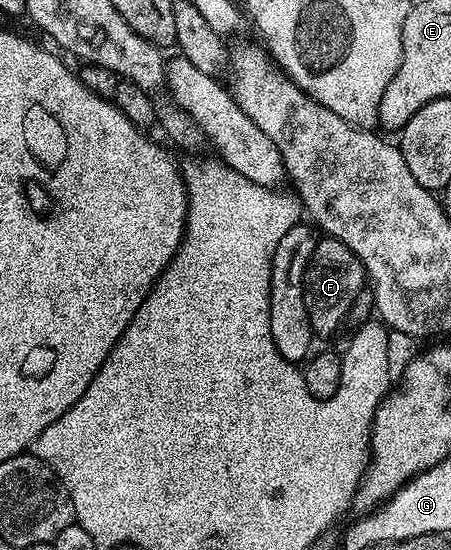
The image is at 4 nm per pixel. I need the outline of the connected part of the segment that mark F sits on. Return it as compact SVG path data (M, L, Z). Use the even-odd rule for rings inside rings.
M323 236L315 243L315 251L311 257L309 268L305 272L305 308L309 312L311 329L316 335L331 334L343 321L348 320L352 313L352 307L360 301L364 286L365 290L365 273L361 260L352 252L341 240Z

